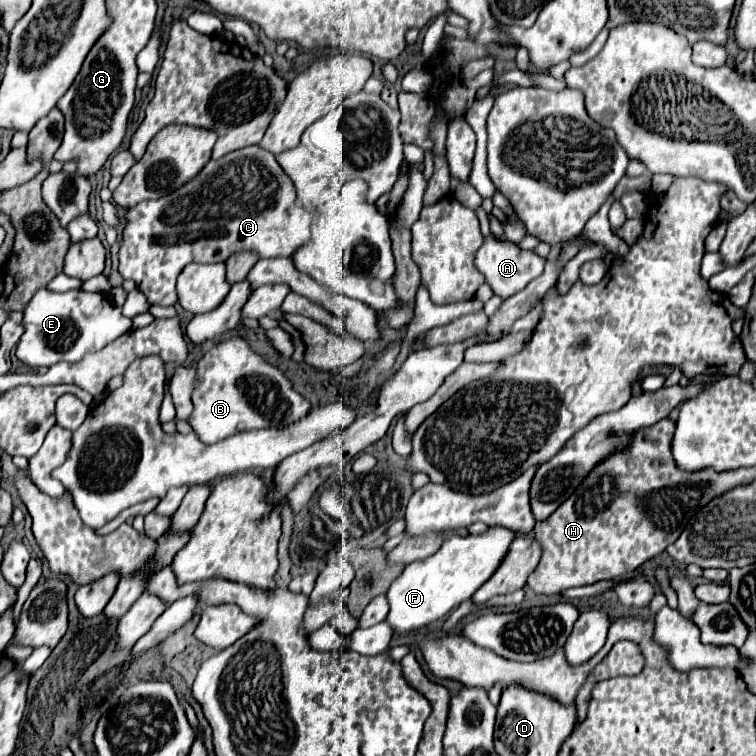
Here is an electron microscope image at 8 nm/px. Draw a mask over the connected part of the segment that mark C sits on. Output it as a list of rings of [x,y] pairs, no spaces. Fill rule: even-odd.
[[[250,145],[250,147],[244,147],[244,149],[232,151],[218,161],[210,161],[200,171],[200,175],[196,175],[196,179],[188,181],[188,185],[182,185],[178,191],[174,191],[166,197],[160,197],[160,199],[142,201],[142,203],[126,209],[126,225],[124,225],[122,243],[120,243],[120,273],[122,273],[124,279],[136,281],[136,287],[146,295],[148,303],[152,303],[152,305],[174,305],[178,301],[178,297],[176,297],[176,277],[188,263],[192,263],[192,261],[196,261],[196,263],[218,263],[218,261],[226,261],[236,251],[252,251],[258,257],[290,257],[296,251],[296,247],[302,247],[310,239],[310,223],[312,223],[312,213],[308,213],[304,207],[300,207],[296,203],[294,185],[292,185],[290,177],[282,171],[282,167],[276,163],[274,155],[266,149],[262,149],[260,145]]]

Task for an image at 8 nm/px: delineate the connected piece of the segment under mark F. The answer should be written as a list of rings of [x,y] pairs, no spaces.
[[[492,527],[482,535],[448,535],[448,539],[444,539],[442,547],[434,555],[424,561],[410,563],[392,581],[390,589],[386,591],[386,599],[390,605],[386,623],[392,627],[394,633],[406,633],[448,615],[460,603],[470,599],[476,589],[484,585],[484,581],[490,579],[490,575],[504,559],[514,535],[516,533],[504,527]]]

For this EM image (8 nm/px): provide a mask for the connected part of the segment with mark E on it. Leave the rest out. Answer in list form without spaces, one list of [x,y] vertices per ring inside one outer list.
[[[40,287],[24,307],[24,335],[16,345],[16,357],[34,369],[52,367],[60,361],[78,363],[86,353],[100,351],[130,329],[132,319],[124,317],[122,307],[114,305],[104,293],[88,293],[82,289],[54,293]]]

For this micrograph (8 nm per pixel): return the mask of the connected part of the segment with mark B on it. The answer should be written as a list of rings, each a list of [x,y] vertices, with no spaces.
[[[242,337],[212,347],[198,361],[196,371],[198,387],[192,395],[194,413],[190,425],[204,443],[216,443],[236,435],[238,431],[290,425],[300,421],[312,409],[310,401],[292,389],[292,383],[282,375],[282,371],[256,355]]]

